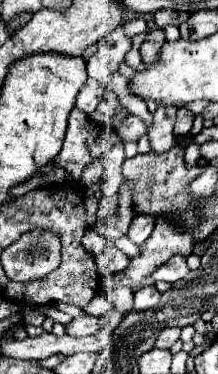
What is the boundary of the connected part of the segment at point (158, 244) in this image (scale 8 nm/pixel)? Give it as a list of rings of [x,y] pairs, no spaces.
[[[156,221],[154,233],[140,247],[140,253],[130,261],[124,275],[128,275],[132,283],[138,285],[142,279],[150,277],[152,271],[158,269],[158,265],[166,263],[172,255],[188,257],[192,253],[192,247],[194,245],[190,241],[190,235],[180,235],[166,221]]]

